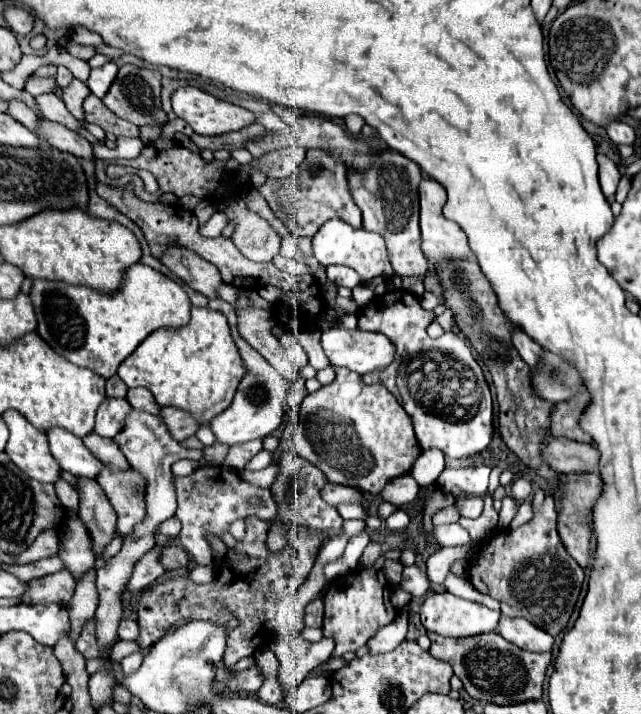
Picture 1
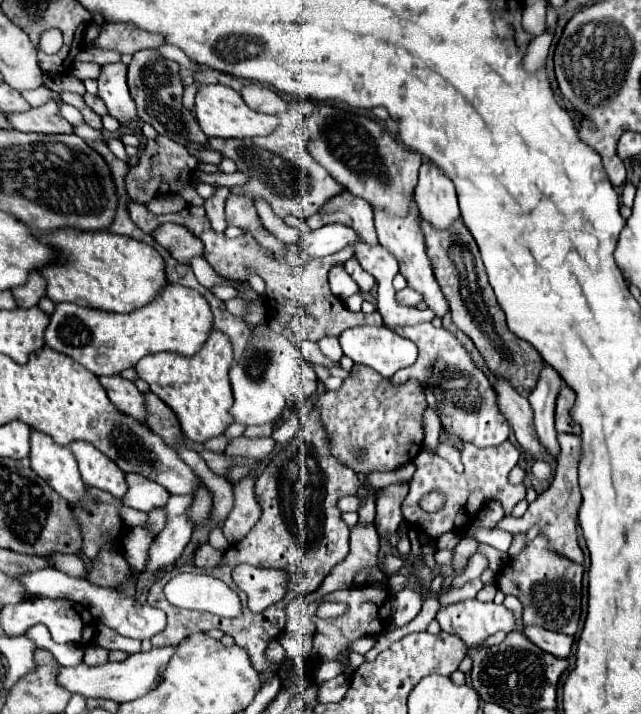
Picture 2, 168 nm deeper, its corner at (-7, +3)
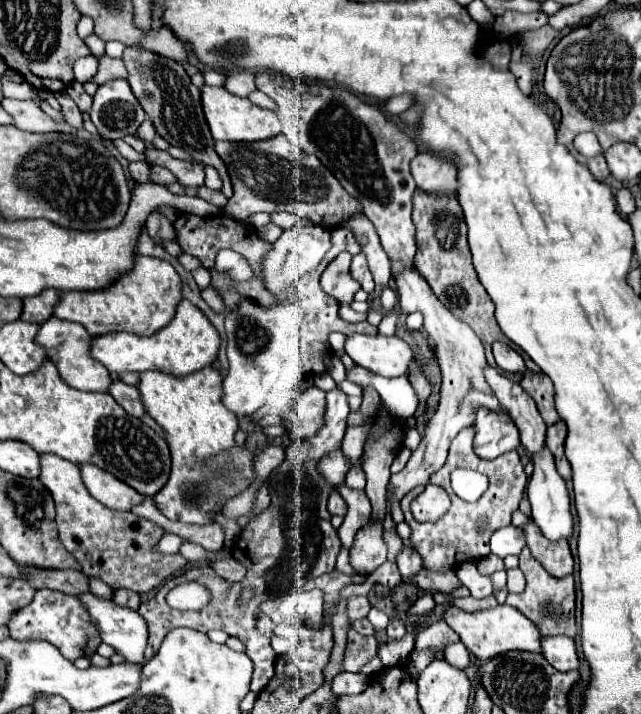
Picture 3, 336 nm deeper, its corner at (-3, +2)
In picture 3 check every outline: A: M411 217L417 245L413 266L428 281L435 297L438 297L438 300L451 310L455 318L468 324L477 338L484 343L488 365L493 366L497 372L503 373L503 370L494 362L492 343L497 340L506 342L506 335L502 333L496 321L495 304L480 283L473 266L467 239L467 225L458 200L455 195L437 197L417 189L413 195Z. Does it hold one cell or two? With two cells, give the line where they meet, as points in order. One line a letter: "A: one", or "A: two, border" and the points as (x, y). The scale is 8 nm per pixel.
A: one

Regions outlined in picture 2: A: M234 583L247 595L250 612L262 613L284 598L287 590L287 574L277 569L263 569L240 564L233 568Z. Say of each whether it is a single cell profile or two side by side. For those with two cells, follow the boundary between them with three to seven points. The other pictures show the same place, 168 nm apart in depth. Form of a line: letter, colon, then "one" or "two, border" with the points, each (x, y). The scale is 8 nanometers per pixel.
A: one

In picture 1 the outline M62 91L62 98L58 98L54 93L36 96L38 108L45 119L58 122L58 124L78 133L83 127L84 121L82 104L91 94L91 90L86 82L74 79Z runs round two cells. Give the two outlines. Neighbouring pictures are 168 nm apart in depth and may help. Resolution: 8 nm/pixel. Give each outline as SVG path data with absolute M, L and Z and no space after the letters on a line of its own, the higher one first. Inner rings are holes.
M74 79L71 84L62 90L62 99L65 103L65 107L76 120L84 121L84 113L82 104L87 96L91 94L91 90L87 86L86 82L81 82L81 80Z
M54 93L40 94L35 97L35 100L41 114L45 116L45 119L58 122L58 124L61 124L76 133L83 127L83 122L76 120L71 112L65 107L63 99L60 97L58 98Z

